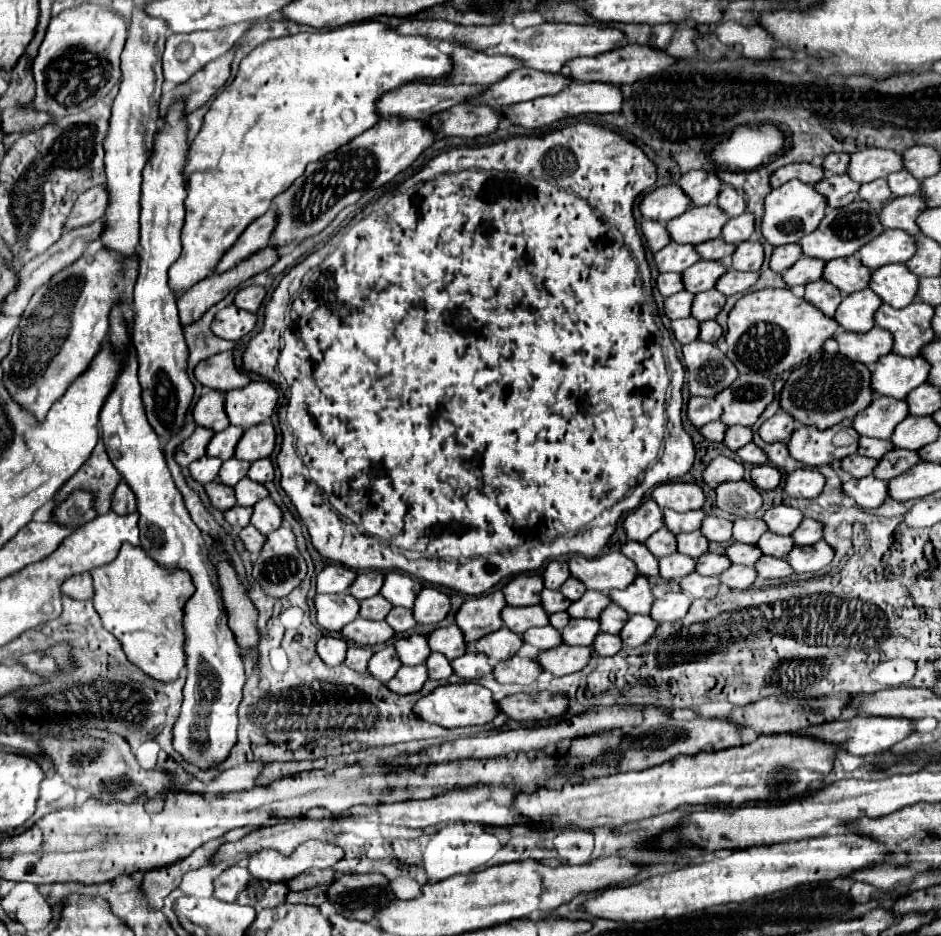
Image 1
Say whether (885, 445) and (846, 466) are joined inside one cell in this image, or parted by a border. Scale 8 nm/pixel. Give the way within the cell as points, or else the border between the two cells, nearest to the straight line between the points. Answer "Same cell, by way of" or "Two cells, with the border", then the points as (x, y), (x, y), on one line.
Two cells, with the border (856, 453), (860, 454), (861, 456), (866, 456), (867, 458), (874, 458), (878, 461)

